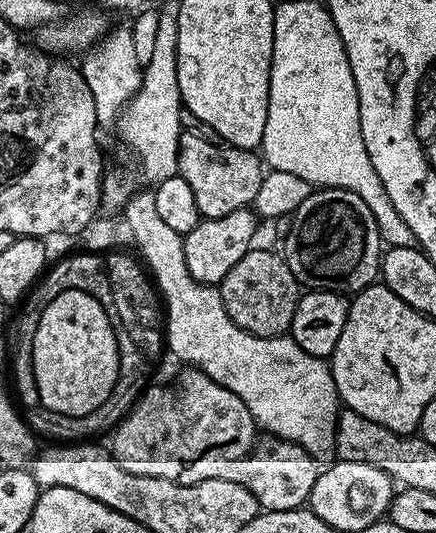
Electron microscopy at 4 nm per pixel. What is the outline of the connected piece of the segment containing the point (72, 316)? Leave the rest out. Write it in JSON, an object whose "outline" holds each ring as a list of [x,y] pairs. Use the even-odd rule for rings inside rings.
{"outline":[[[72,289],[55,295],[41,312],[33,344],[33,374],[41,405],[64,417],[83,417],[98,409],[119,375],[121,349],[116,336],[110,314],[91,294]]]}

